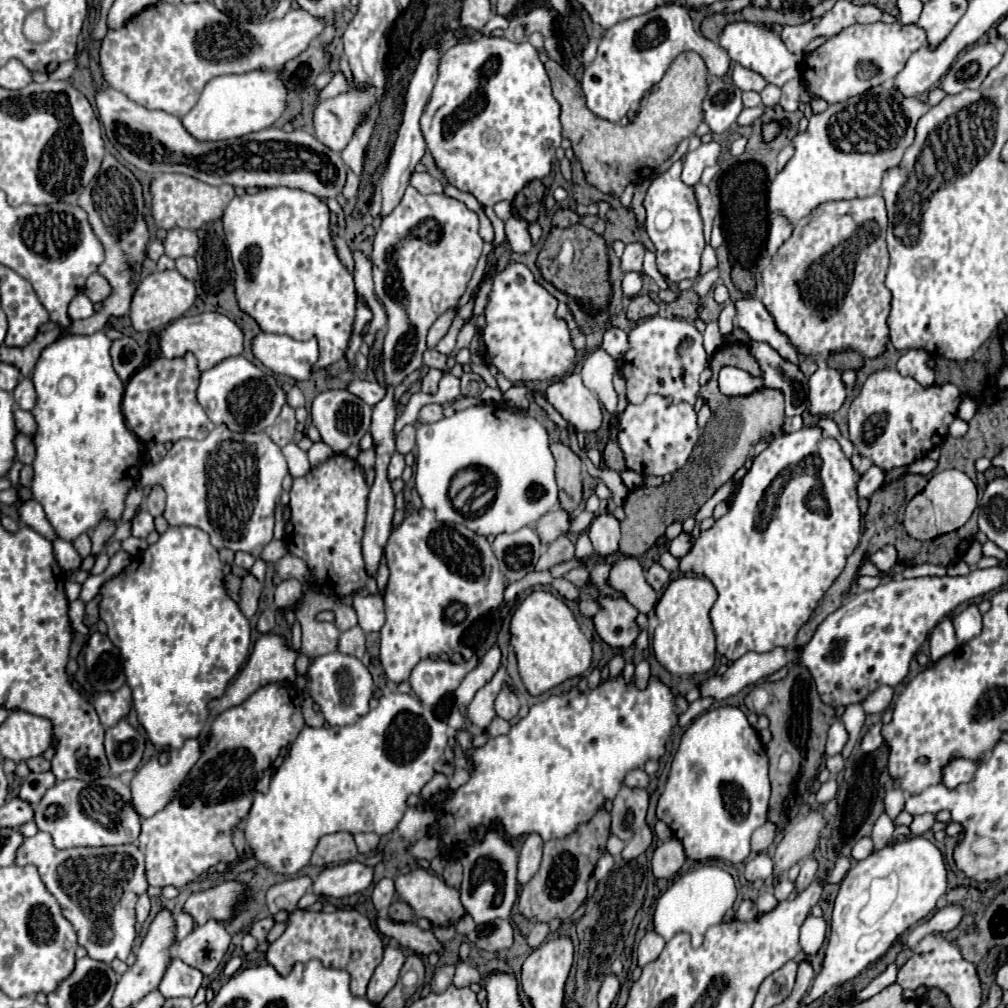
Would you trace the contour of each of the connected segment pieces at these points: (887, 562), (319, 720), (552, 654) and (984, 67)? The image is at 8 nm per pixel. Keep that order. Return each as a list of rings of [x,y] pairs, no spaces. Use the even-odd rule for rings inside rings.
[[[886,545],[886,547],[882,547],[882,549],[878,549],[878,551],[874,551],[874,553],[866,553],[864,555],[870,563],[874,563],[880,571],[890,571],[892,567],[894,567],[894,563],[896,563],[896,549],[892,547],[892,545]]]
[[[306,691],[306,699],[304,699],[304,705],[302,705],[302,713],[304,713],[304,721],[308,727],[322,727],[324,725],[324,717],[322,713],[316,713],[312,709],[312,701],[310,701],[310,695]]]
[[[536,589],[514,611],[510,619],[510,645],[518,659],[520,677],[530,695],[542,695],[558,683],[582,675],[592,663],[592,645],[580,631],[572,611],[554,593]]]
[[[984,43],[966,49],[942,77],[942,91],[946,91],[946,95],[956,95],[964,89],[978,89],[990,69],[1000,63],[1000,59],[1002,53],[994,43]]]

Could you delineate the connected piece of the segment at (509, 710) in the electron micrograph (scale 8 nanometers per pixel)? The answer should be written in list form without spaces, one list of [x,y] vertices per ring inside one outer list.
[[[504,685],[504,687],[500,689],[500,693],[496,695],[496,701],[494,701],[494,707],[496,707],[496,715],[500,715],[500,717],[504,717],[504,719],[508,719],[508,721],[518,715],[520,703],[518,703],[518,697],[516,697],[516,693],[512,691],[512,687]]]

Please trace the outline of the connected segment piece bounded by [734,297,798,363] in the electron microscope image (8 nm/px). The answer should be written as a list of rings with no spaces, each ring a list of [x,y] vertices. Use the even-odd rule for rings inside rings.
[[[756,297],[738,299],[734,301],[734,307],[736,307],[736,323],[750,339],[770,343],[784,359],[798,363],[796,349],[776,329],[774,319],[770,317],[770,313],[764,309],[764,305]]]

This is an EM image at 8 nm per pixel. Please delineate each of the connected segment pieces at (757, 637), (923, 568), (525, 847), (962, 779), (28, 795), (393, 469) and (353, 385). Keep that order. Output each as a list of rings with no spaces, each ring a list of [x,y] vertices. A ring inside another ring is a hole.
[[[818,425],[812,427],[802,427],[796,433],[782,433],[780,437],[776,437],[752,463],[750,471],[744,475],[744,479],[738,483],[732,499],[730,499],[730,511],[720,517],[716,521],[716,525],[708,531],[702,531],[696,545],[690,549],[690,553],[686,557],[680,559],[680,571],[692,571],[692,573],[700,573],[704,577],[708,577],[716,591],[718,591],[718,599],[710,609],[710,619],[712,619],[712,627],[714,627],[714,635],[716,635],[716,651],[720,655],[724,655],[730,661],[740,659],[742,655],[746,655],[748,651],[754,653],[768,653],[776,647],[790,647],[796,641],[796,633],[798,629],[810,619],[812,611],[816,609],[818,601],[822,599],[822,595],[830,589],[830,585],[834,583],[834,579],[842,573],[842,569],[846,567],[848,557],[854,553],[856,545],[860,543],[860,527],[862,527],[862,513],[858,509],[858,495],[856,495],[856,483],[858,483],[860,475],[852,469],[850,461],[846,459],[846,455],[842,453],[840,445],[836,439],[822,435],[822,429]]]
[[[926,563],[926,565],[918,565],[918,567],[906,567],[902,571],[902,575],[904,577],[934,577],[934,575],[942,577],[942,575],[946,575],[946,569]]]
[[[528,835],[520,845],[518,853],[518,885],[526,885],[540,867],[542,859],[542,839],[538,835]]]
[[[956,759],[956,761],[952,761],[950,765],[946,765],[944,771],[942,771],[942,775],[944,775],[944,785],[946,785],[948,789],[956,789],[956,785],[972,781],[976,769],[978,769],[978,767],[976,767],[974,761]]]
[[[30,773],[20,789],[20,799],[36,805],[40,801],[40,797],[44,797],[44,793],[54,785],[54,773]]]
[[[394,453],[394,455],[392,455],[392,461],[390,461],[390,467],[388,467],[388,477],[390,477],[390,481],[398,479],[398,477],[402,475],[404,467],[406,467],[406,465],[404,465],[404,455]]]
[[[352,379],[346,385],[346,391],[350,391],[352,395],[360,397],[362,401],[366,401],[370,407],[374,407],[382,397],[384,397],[384,387],[378,385],[376,381],[366,381],[366,379]]]

